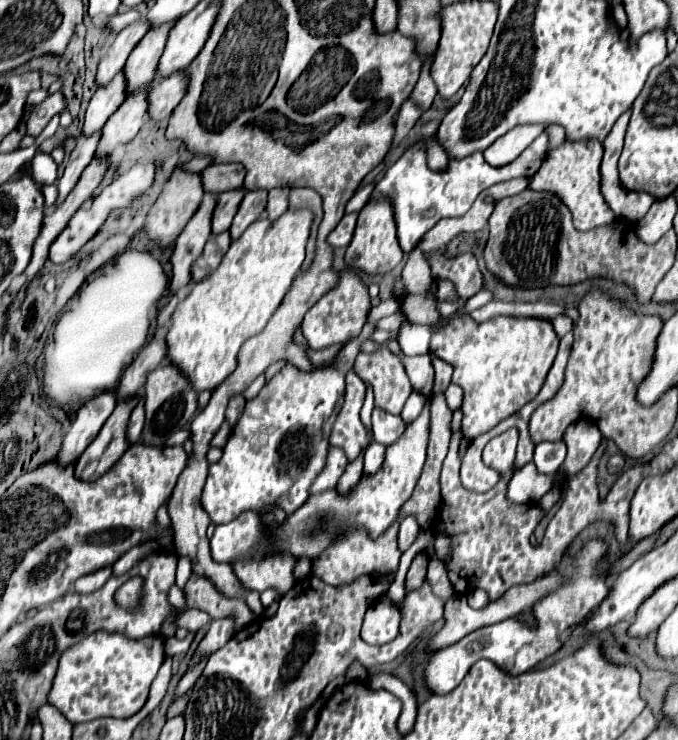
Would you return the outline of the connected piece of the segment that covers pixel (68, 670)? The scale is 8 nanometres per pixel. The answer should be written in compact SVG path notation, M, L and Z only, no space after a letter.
M96 631L62 655L50 691L50 705L58 707L70 723L96 717L130 717L146 703L150 683L162 661L164 639L158 635L132 641L124 635Z

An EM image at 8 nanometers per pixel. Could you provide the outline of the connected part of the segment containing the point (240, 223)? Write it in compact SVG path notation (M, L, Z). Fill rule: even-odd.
M246 191L244 199L240 203L240 209L230 227L232 241L236 241L248 229L248 225L252 225L256 219L260 219L264 215L266 195L268 195L268 191Z

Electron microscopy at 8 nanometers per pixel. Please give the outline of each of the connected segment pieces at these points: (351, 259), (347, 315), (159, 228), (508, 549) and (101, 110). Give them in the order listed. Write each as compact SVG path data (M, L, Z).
M388 201L368 203L358 215L354 237L352 237L352 241L346 249L346 255L344 255L346 265L360 269L362 273L368 273L368 275L378 275L378 273L392 271L402 261L402 255L404 253L402 253L402 249L398 245L398 237L396 237L396 223L394 223L394 215L392 215L392 205Z
M340 269L336 273L338 273L338 283L330 291L326 291L318 303L314 303L308 309L302 321L304 337L308 339L312 349L324 349L354 339L362 331L368 313L372 309L368 285L362 281L362 277L356 275L352 269Z
M174 169L172 175L168 177L158 201L150 207L146 221L144 221L144 229L146 235L152 243L156 243L160 249L170 249L172 243L178 239L178 235L184 231L184 227L188 225L188 219L194 217L196 209L200 207L204 197L202 191L202 183L200 183L200 175L198 173L186 173L182 169Z
M511 428L503 434L491 439L482 453L483 462L489 467L502 471L502 481L486 493L472 493L462 487L458 477L458 447L462 441L462 433L454 435L450 441L450 451L446 455L442 467L442 505L434 519L434 533L448 531L456 535L456 547L452 547L452 555L446 561L448 577L454 583L458 593L468 593L470 589L482 587L488 594L488 601L500 599L510 587L532 583L542 579L550 571L554 571L564 555L552 555L552 547L532 547L530 535L536 529L538 521L542 519L544 511L536 505L516 505L504 499L506 483L512 477L512 463L514 463L519 433Z
M120 73L116 75L116 79L112 79L112 83L100 87L90 99L90 105L86 109L86 121L82 125L82 135L92 135L100 131L124 99L126 99L126 83L124 75Z

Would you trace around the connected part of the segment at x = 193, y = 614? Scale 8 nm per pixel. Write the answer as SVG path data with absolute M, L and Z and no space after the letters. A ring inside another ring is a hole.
M186 609L186 611L182 611L180 615L176 615L176 629L186 629L186 631L198 631L200 627L204 627L206 623L210 621L210 617L204 613L204 611L200 611L200 609Z

